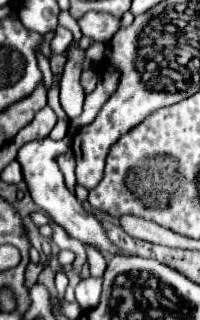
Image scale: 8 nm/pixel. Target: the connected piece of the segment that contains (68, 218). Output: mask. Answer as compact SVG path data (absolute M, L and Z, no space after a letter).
M44 137L44 139L38 139L38 141L30 141L26 145L20 147L18 151L18 163L22 165L22 171L24 171L24 181L28 183L28 191L34 199L34 203L38 207L42 207L50 219L60 225L72 239L78 239L80 243L84 245L90 245L90 247L96 247L100 253L108 255L108 257L116 257L116 255L124 255L124 257L132 257L130 253L118 249L106 235L102 223L88 211L84 209L84 205L80 205L80 201L74 197L74 193L70 193L64 185L64 177L58 169L58 163L56 163L56 157L60 153L66 153L70 151L70 145L72 141L68 137L60 139L60 141L54 141L50 137Z

